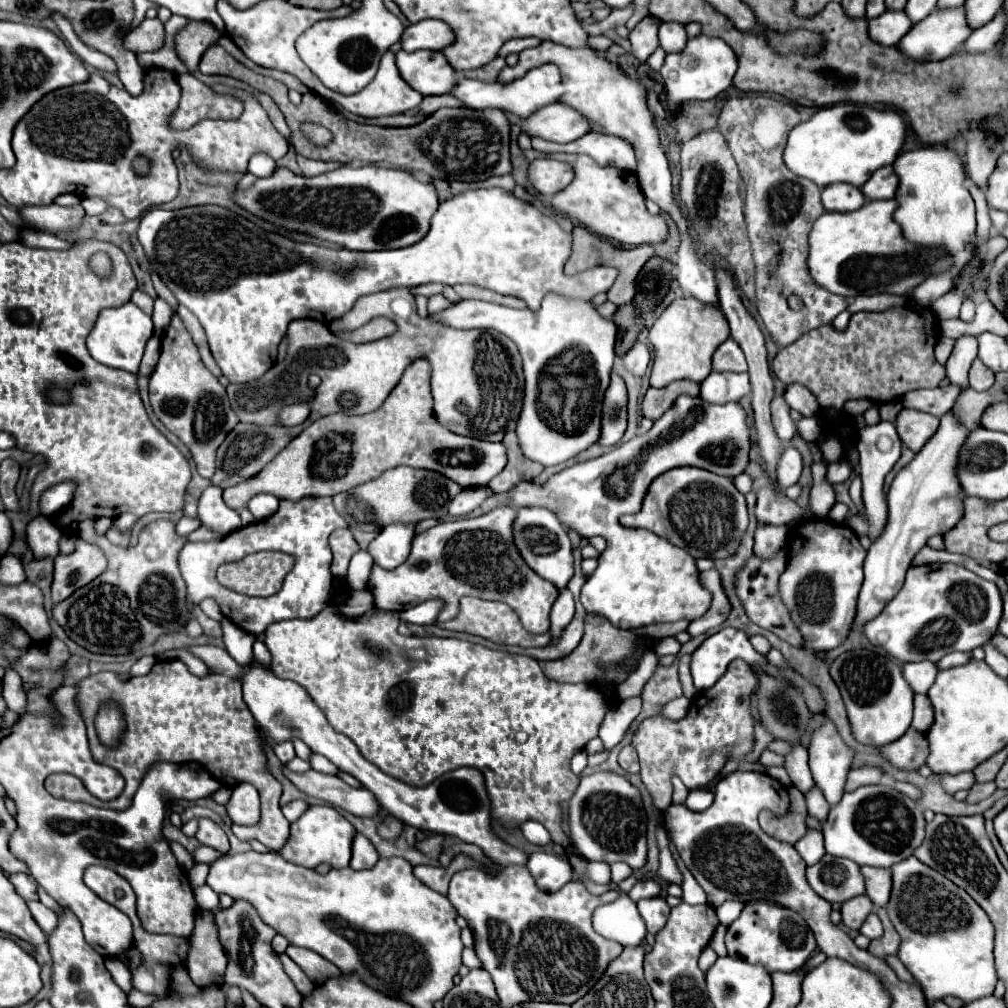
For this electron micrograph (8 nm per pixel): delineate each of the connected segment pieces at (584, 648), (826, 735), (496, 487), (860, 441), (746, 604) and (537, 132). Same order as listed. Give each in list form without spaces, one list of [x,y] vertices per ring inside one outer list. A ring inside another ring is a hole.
[[[587,615],[585,617],[585,633],[581,643],[575,647],[575,651],[571,651],[567,657],[563,659],[555,659],[555,661],[539,661],[543,673],[547,677],[551,677],[553,681],[563,681],[563,683],[591,683],[595,681],[595,677],[601,675],[599,665],[605,669],[607,679],[611,679],[613,683],[623,683],[627,679],[627,675],[623,675],[623,671],[615,671],[615,663],[619,663],[621,659],[633,657],[635,655],[635,647],[633,647],[633,639],[635,635],[631,631],[619,629],[615,625],[611,625],[607,619],[603,619],[601,615]],[[573,661],[581,663],[581,665],[573,665]]]
[[[825,717],[825,723],[811,735],[809,767],[817,787],[823,791],[829,805],[839,803],[853,757],[855,749],[845,745],[833,721]]]
[[[511,431],[503,437],[501,441],[505,447],[507,447],[507,465],[505,469],[495,477],[491,479],[489,487],[495,491],[495,493],[507,493],[511,487],[515,487],[519,481],[533,481],[541,471],[543,471],[543,465],[527,459],[523,453],[521,453],[521,447],[517,443],[517,435]]]
[[[875,423],[875,425],[865,425],[863,429],[859,429],[857,431],[857,451],[859,451],[859,467],[861,467],[861,479],[863,479],[863,503],[865,503],[867,519],[863,519],[859,515],[851,515],[847,523],[857,535],[867,535],[869,539],[877,539],[887,521],[883,479],[901,455],[901,439],[895,431],[895,425],[893,423]]]
[[[777,551],[771,559],[757,559],[757,555],[753,553],[747,563],[735,573],[735,593],[747,613],[747,617],[757,623],[759,627],[763,629],[769,629],[773,631],[779,639],[791,643],[793,647],[801,647],[801,635],[797,631],[797,627],[793,625],[791,617],[789,617],[789,611],[787,607],[783,605],[783,601],[779,599],[779,593],[777,593],[777,579],[779,575],[783,573],[787,565],[787,557],[783,551]]]
[[[553,103],[539,109],[539,115],[533,115],[531,119],[525,119],[521,125],[521,131],[529,137],[541,137],[545,141],[555,143],[569,143],[573,139],[579,139],[589,131],[589,125],[581,113],[575,109]]]

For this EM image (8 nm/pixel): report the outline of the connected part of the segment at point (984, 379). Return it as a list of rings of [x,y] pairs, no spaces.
[[[975,359],[975,363],[971,365],[971,371],[969,371],[971,389],[985,391],[985,389],[989,389],[993,385],[993,381],[995,381],[995,375],[979,359]]]

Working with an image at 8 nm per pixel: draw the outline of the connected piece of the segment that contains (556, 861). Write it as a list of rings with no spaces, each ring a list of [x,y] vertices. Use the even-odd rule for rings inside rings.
[[[543,851],[533,853],[529,857],[527,869],[531,871],[531,875],[535,879],[535,885],[547,893],[559,891],[565,883],[571,881],[571,873],[573,873],[573,869],[565,857],[559,857],[553,853],[543,853]]]

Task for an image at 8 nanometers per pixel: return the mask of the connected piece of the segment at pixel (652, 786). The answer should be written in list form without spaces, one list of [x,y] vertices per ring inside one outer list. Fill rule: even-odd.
[[[735,659],[711,689],[697,693],[685,719],[671,723],[657,715],[641,721],[631,737],[631,745],[639,755],[641,779],[657,809],[665,811],[671,803],[669,773],[675,773],[689,791],[707,789],[729,757],[743,759],[751,751],[755,719],[749,715],[749,699],[755,687],[755,675],[747,663],[743,663],[743,659]]]

